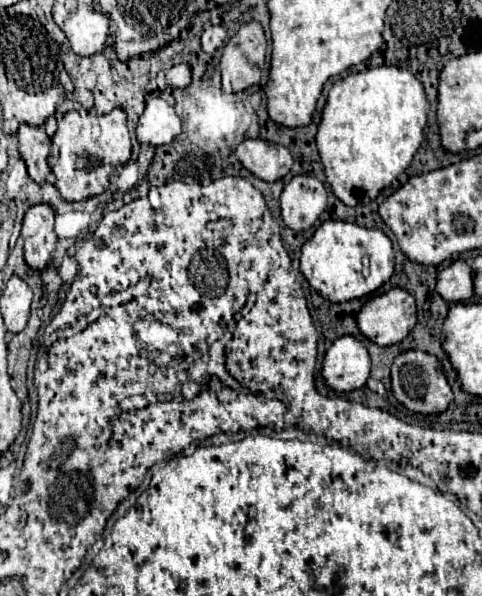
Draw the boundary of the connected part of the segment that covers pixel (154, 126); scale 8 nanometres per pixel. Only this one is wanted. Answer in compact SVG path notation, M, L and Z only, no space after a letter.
M161 97L149 99L137 123L137 139L147 145L171 143L181 133L181 119Z

